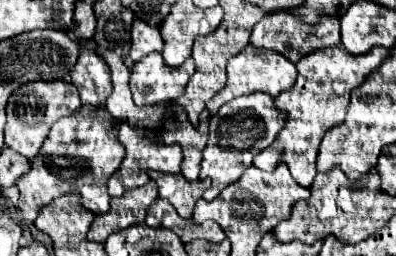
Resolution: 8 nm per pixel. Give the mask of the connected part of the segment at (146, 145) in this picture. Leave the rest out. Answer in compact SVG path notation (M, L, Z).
M121 124L119 142L125 146L127 156L121 162L121 168L109 178L109 194L111 196L123 196L127 190L143 186L145 178L147 178L147 170L159 170L159 172L167 172L167 174L177 174L179 168L181 168L181 160L183 160L181 146L177 146L177 144L167 146L165 142L161 142L157 132L143 130L141 126Z

